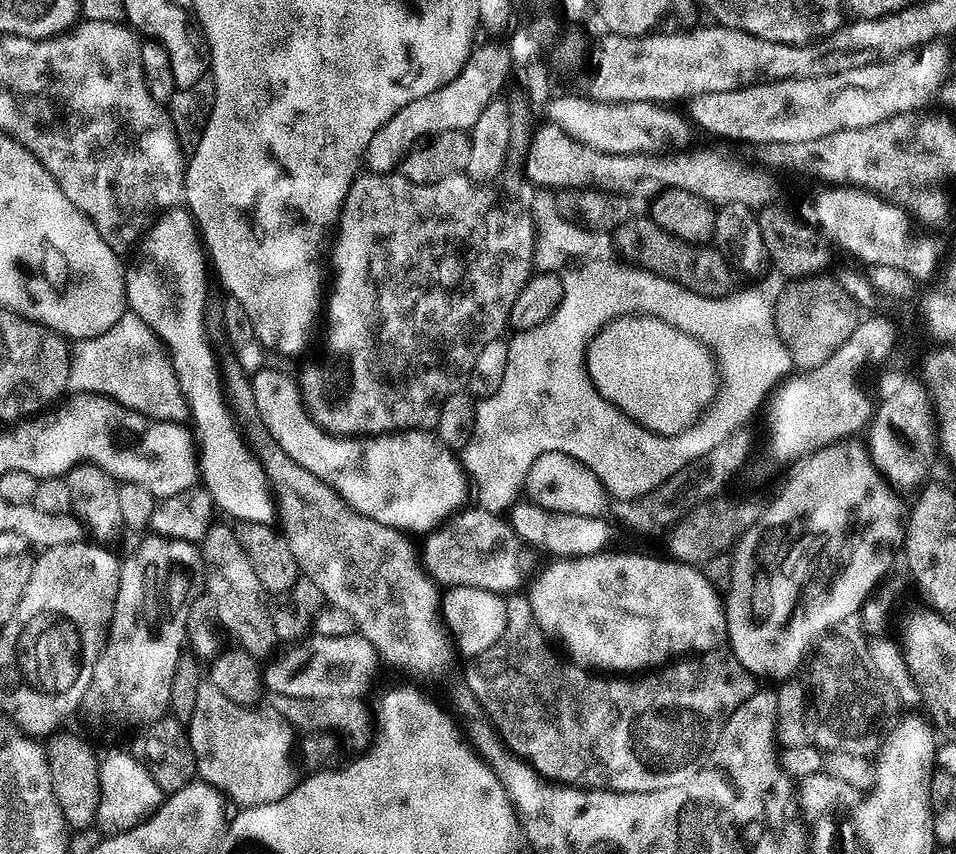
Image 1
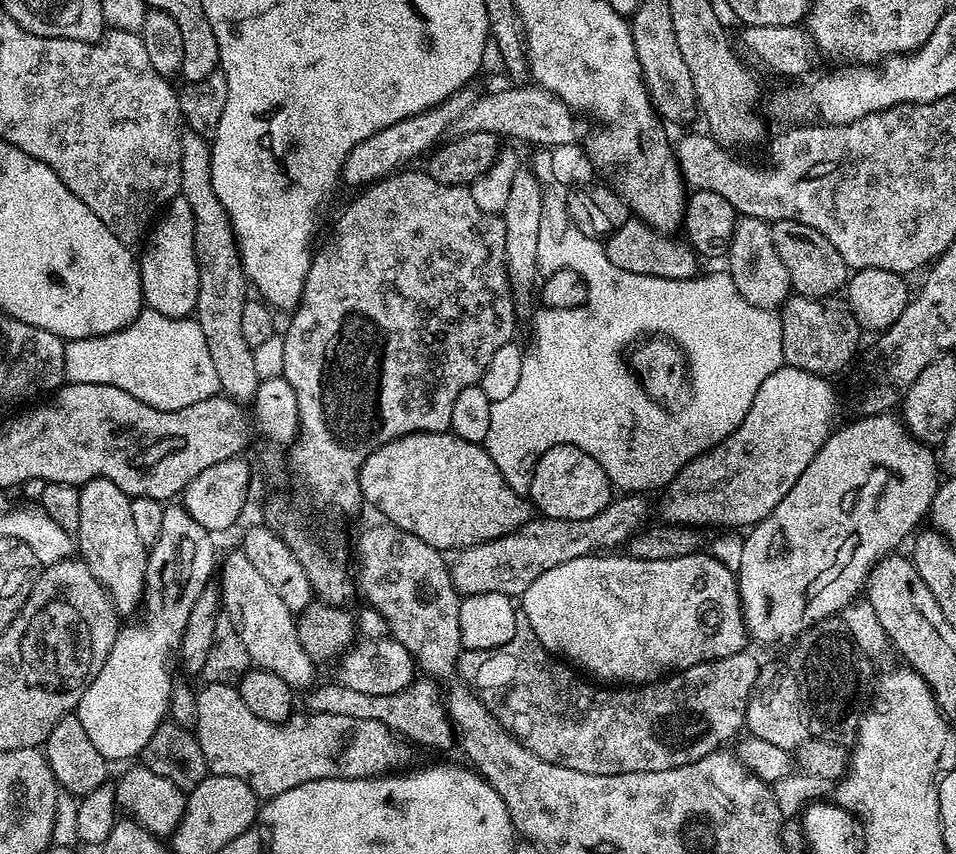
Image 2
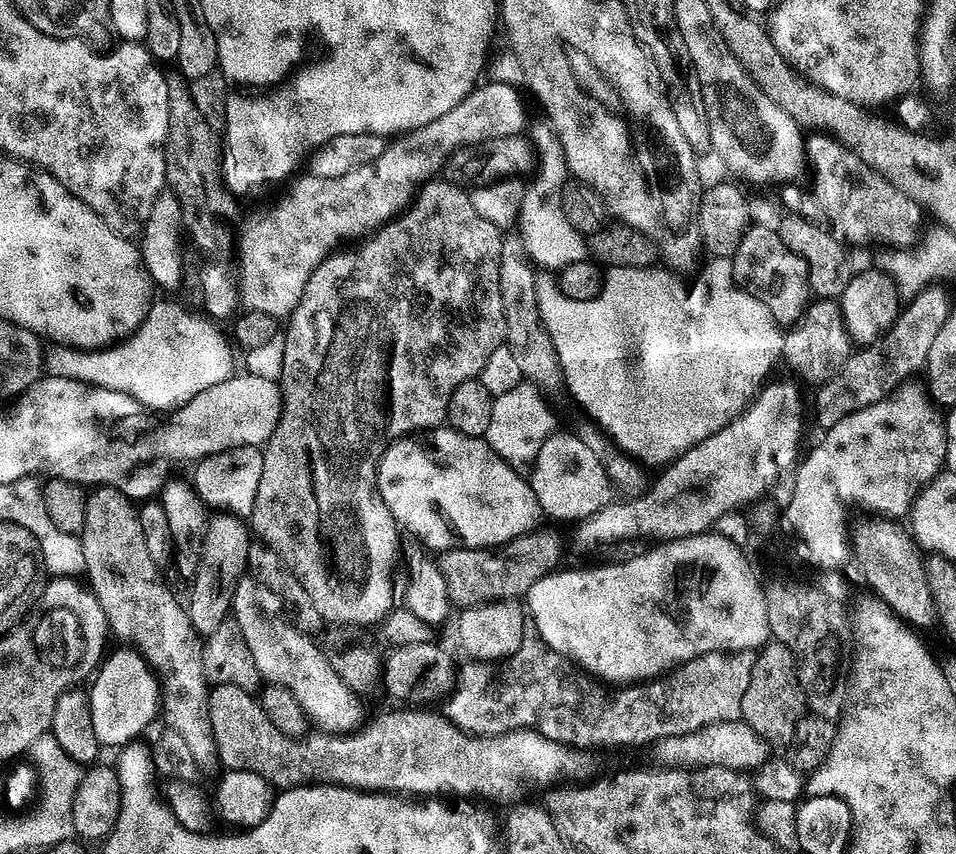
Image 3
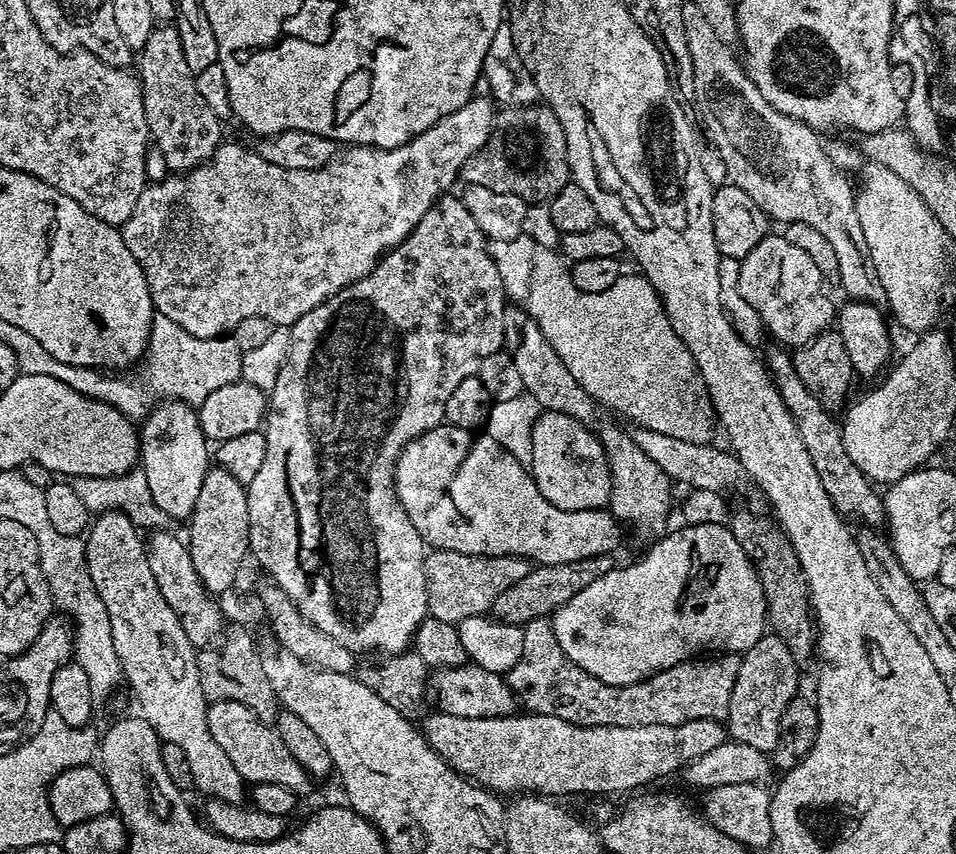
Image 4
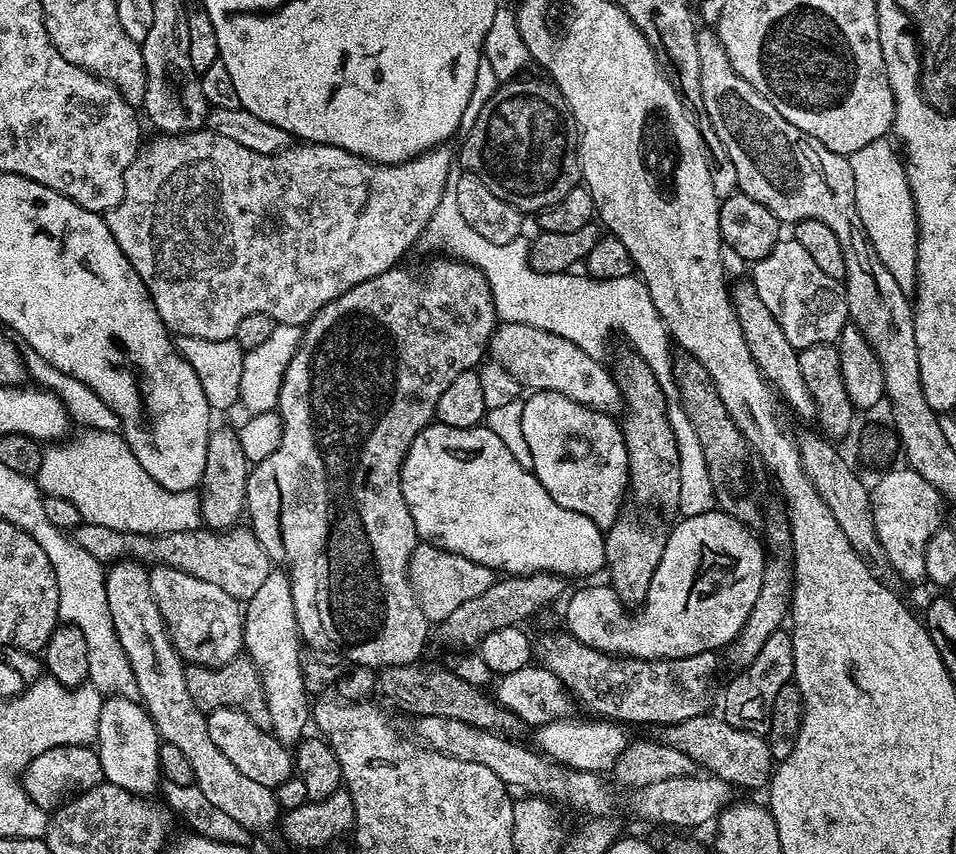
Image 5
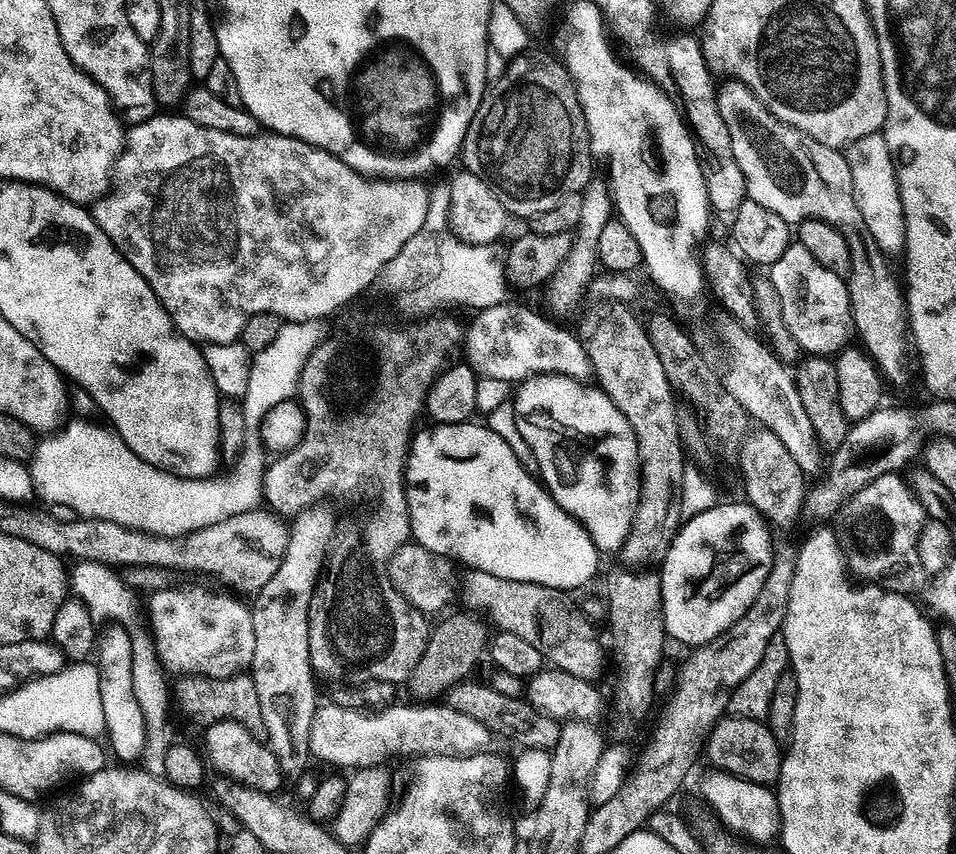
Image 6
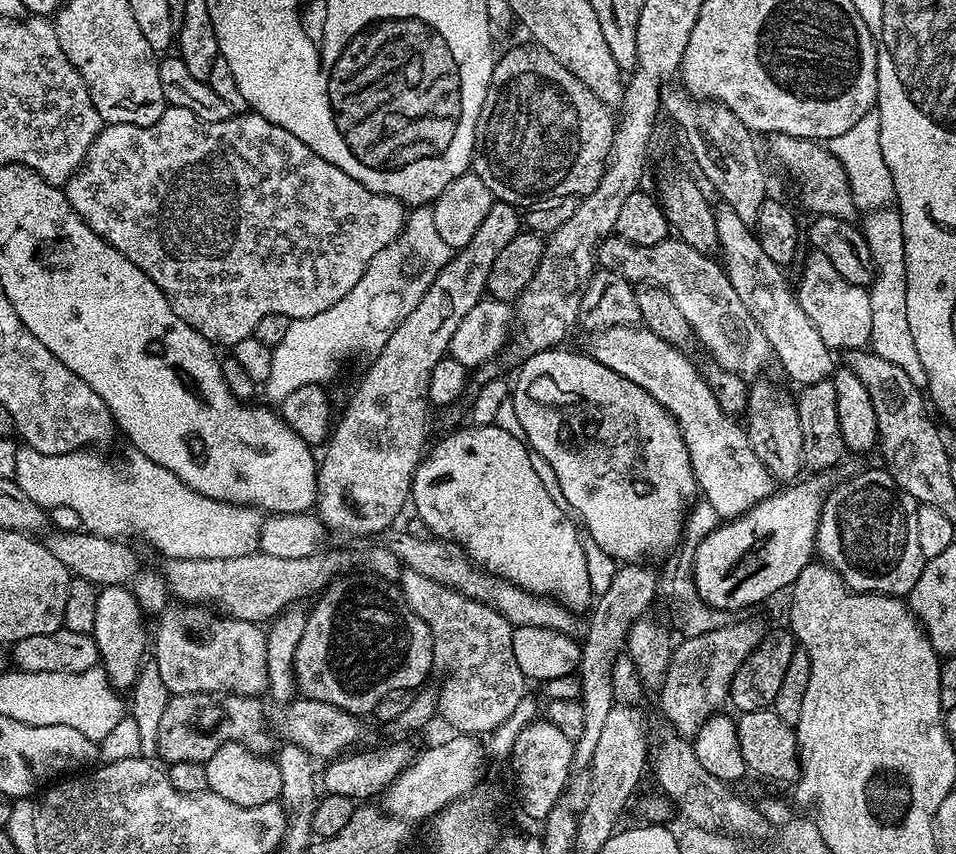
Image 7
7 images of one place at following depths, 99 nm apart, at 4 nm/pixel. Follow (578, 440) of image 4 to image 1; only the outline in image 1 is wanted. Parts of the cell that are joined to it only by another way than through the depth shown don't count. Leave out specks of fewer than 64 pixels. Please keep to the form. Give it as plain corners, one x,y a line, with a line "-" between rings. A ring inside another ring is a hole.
543,452
534,458
534,466
530,466
530,474
526,474
524,492
531,503
542,506
551,512
562,514
574,514
575,516
599,516
603,517
604,507
610,504
608,491
604,484
586,466
565,452

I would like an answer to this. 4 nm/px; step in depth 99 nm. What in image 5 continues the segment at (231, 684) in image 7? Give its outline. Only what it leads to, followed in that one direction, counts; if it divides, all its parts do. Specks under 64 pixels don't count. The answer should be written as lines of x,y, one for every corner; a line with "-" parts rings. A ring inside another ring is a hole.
155,565
149,571
150,590
174,646
188,664
217,668
229,664
244,652
244,618
241,601
230,598
226,590
202,582
174,566

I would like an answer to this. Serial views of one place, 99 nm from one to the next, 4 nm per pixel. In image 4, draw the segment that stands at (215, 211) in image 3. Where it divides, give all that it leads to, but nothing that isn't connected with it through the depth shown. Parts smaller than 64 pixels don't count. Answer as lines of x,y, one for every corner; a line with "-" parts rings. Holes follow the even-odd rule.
164,22
153,28
150,38
146,38
146,46
138,49
138,64
139,60
138,75
146,106
148,135
154,141
155,151
156,148
160,151
165,166
173,173
187,174
193,168
197,168
199,164
211,161
212,155
222,143
222,137
220,137
222,122
216,117
214,110
210,110
210,106
206,106
202,94
198,94
196,73
190,70
186,57
182,54
182,38
179,27

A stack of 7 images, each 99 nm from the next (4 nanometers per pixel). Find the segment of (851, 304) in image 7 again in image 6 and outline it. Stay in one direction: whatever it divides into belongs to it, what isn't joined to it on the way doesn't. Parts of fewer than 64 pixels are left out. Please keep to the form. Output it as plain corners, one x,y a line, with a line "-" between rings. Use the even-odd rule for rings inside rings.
798,242
788,245
786,254
770,266
772,286
776,290
778,310
796,340
813,356
835,357
854,340
852,306
845,277
826,270
806,246

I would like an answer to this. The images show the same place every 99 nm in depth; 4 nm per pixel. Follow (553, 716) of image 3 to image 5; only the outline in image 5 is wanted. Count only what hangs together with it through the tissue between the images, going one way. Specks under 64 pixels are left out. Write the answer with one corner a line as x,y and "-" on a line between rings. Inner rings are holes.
567,634
544,636
534,644
535,663
539,667
549,668
569,693
592,711
589,713
593,717
623,722
625,725
665,726
705,715
711,709
708,707
712,704
712,683
720,668
718,657
716,652
703,652
690,658
651,662
613,658
606,652
580,644

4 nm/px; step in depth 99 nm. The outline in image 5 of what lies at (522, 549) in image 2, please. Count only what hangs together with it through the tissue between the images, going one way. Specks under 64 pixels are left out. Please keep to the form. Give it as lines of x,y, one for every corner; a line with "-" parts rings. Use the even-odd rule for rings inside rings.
417,543
408,560
408,581
412,584
422,614
429,622
439,622
449,617
462,602
485,593
497,579
493,569
470,562
470,558
462,558
462,554
436,548
433,544

